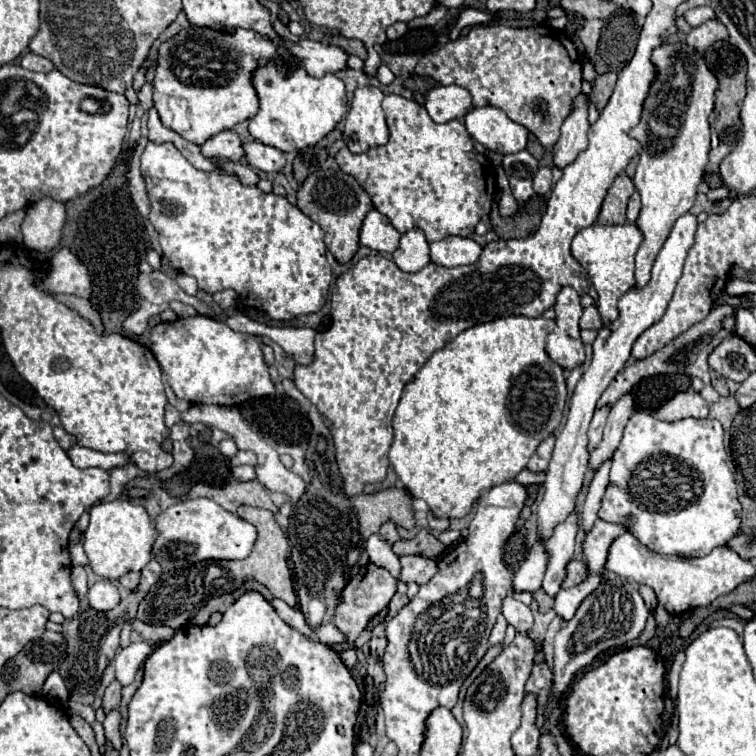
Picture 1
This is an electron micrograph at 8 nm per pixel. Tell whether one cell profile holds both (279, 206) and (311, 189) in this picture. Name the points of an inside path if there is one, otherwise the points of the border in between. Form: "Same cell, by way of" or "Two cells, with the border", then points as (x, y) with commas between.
Two cells, with the border (296, 205), (308, 218), (311, 218), (316, 224), (320, 225), (320, 228), (324, 231), (324, 244), (329, 254)

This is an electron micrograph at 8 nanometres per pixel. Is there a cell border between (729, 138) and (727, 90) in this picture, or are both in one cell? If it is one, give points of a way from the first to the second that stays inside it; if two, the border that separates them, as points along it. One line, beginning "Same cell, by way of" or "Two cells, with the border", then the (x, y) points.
Same cell, by way of (733, 129)

